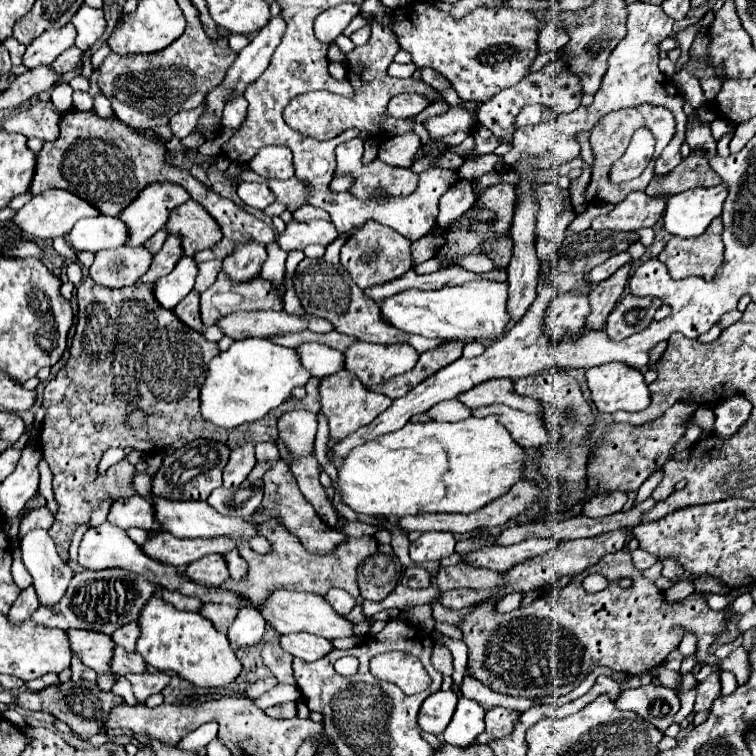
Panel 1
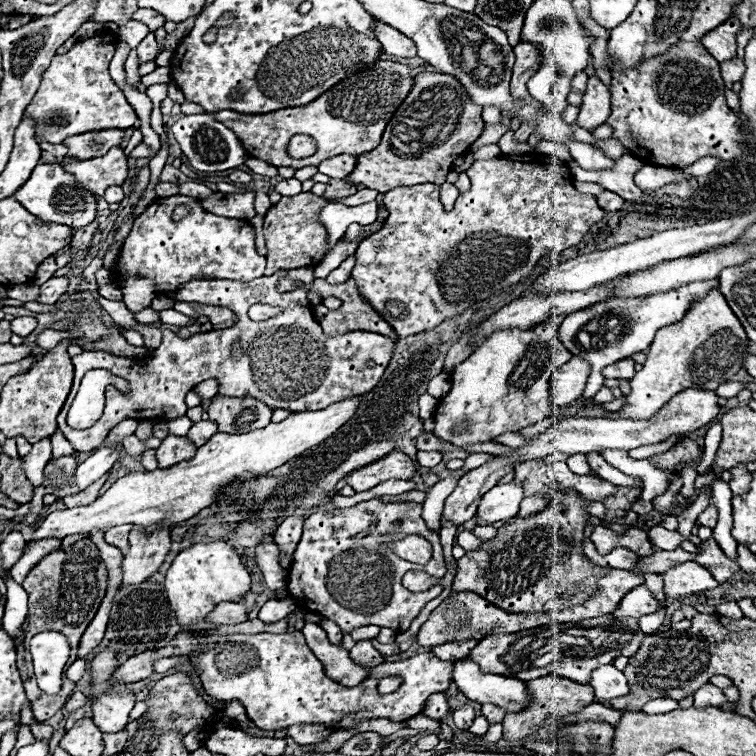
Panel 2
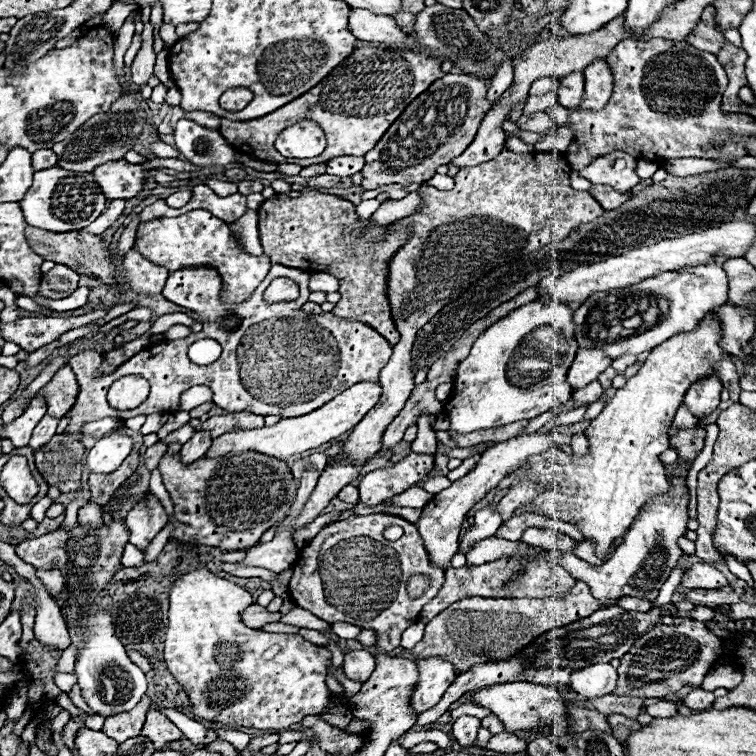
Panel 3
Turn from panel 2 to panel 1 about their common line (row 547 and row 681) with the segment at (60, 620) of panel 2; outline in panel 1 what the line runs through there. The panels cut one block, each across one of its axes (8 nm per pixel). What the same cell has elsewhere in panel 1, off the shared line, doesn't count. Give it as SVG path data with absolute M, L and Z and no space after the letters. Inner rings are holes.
M78 656L72 658L70 682L50 686L40 692L26 690L26 692L18 694L16 702L18 702L18 706L22 706L26 710L44 710L44 712L50 712L52 716L56 716L58 720L66 722L70 726L70 730L78 736L76 740L80 740L82 744L90 744L90 738L104 730L104 720L108 718L108 712L112 712L112 708L124 704L124 700L120 700L120 696L114 696L112 692L102 692L98 688L96 672L92 668L88 668Z

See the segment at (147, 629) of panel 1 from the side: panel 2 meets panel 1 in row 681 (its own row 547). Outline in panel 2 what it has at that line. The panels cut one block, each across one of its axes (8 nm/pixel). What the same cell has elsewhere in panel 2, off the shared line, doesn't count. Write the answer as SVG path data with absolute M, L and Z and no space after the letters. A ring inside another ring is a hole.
M226 540L198 542L188 546L174 558L170 570L166 572L164 586L168 600L176 612L178 624L192 630L206 630L214 624L206 622L204 618L218 602L238 602L250 590L250 574L242 564L240 554Z

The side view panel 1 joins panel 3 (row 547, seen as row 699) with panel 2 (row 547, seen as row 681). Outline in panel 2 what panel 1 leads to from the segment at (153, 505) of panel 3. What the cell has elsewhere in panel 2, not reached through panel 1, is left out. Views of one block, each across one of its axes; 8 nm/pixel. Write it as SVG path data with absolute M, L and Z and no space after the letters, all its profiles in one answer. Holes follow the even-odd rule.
M142 526L130 532L130 546L122 558L122 584L142 584L158 572L170 550L170 530L162 528L150 536L142 534Z

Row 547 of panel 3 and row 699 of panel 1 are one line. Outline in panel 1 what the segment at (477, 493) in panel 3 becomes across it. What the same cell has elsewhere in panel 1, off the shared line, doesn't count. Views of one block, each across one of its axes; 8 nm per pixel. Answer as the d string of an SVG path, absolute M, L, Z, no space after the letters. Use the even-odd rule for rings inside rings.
M438 690L436 694L430 694L420 706L420 716L418 716L420 728L440 736L452 720L456 702L458 702L458 694L454 690L448 690L448 692Z

